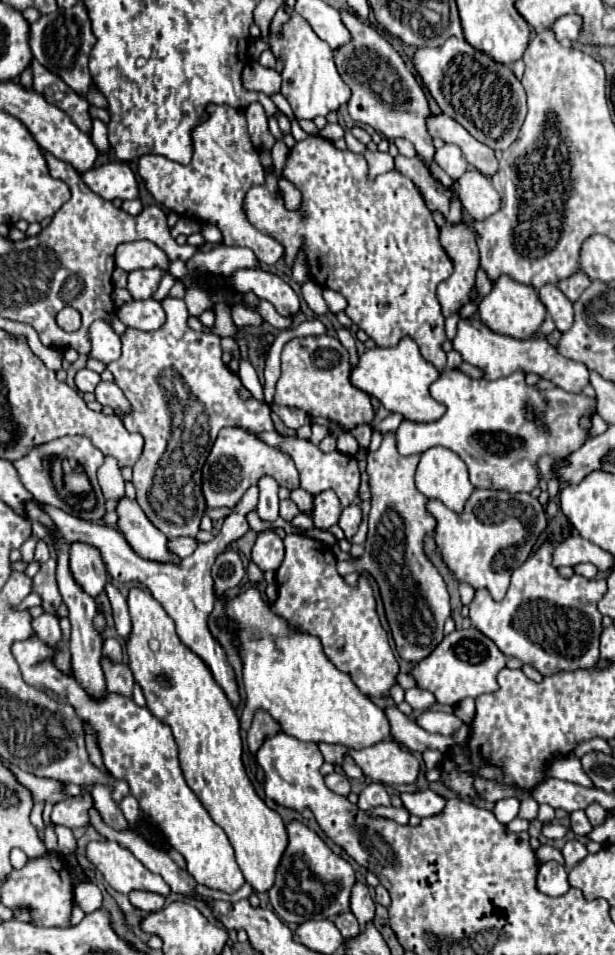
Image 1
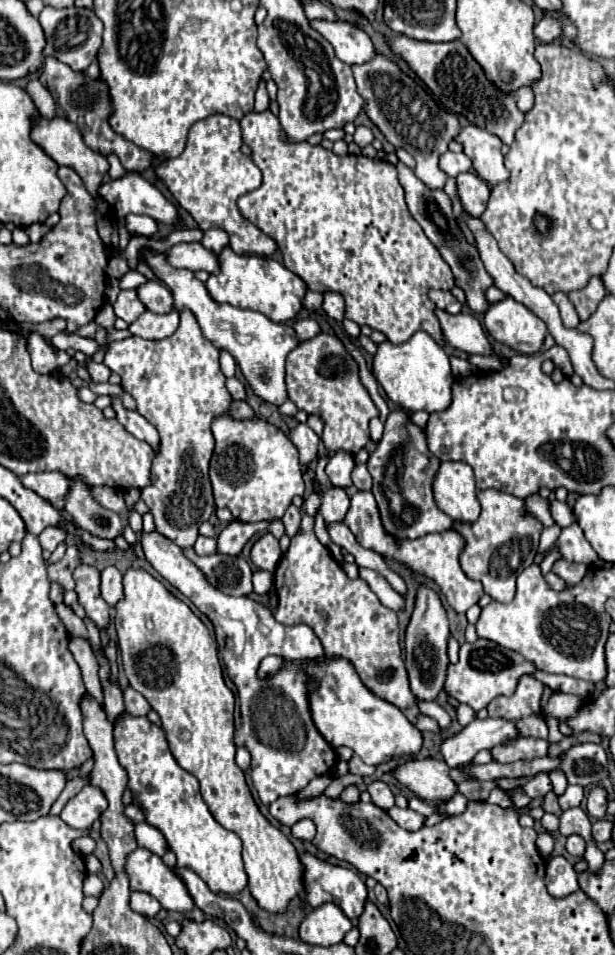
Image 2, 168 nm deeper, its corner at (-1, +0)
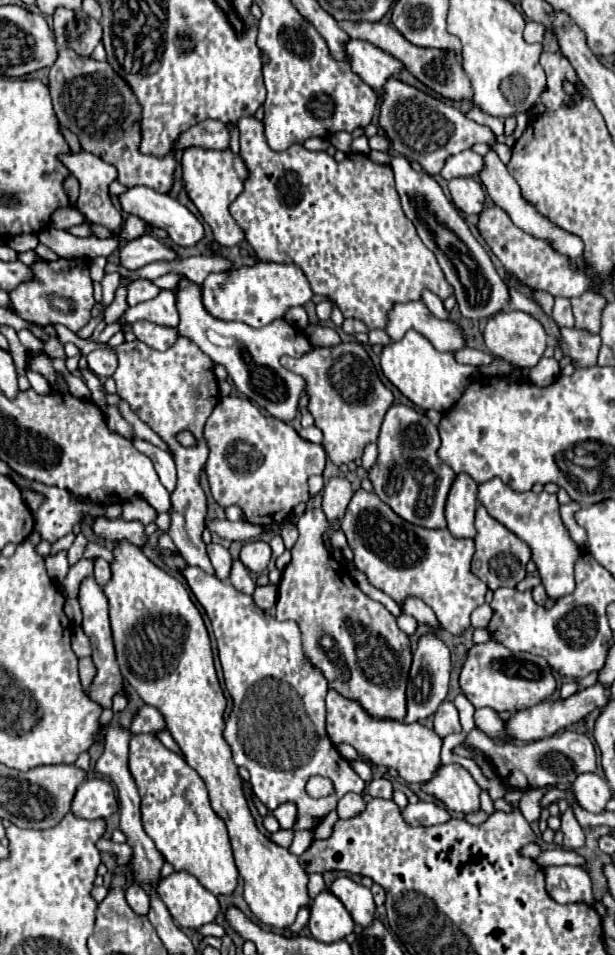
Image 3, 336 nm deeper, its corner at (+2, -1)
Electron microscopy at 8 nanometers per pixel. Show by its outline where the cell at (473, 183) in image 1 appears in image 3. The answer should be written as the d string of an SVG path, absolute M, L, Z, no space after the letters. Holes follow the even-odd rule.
M454 178L448 182L450 196L454 206L470 216L470 214L480 214L484 206L484 190L482 184L476 182L474 178Z

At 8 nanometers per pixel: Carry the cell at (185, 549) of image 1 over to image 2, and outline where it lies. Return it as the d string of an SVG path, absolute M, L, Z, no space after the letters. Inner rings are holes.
M199 535L195 545L193 545L193 549L195 549L197 555L211 555L211 553L215 553L215 537L201 537Z

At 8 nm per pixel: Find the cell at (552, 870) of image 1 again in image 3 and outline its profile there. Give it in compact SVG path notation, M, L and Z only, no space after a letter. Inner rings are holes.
M550 866L550 868L544 868L544 874L546 874L546 890L556 902L594 904L592 880L584 868Z

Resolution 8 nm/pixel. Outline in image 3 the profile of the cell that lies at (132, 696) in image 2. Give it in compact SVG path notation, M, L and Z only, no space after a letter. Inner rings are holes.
M144 706L134 716L134 722L132 722L132 728L130 728L132 734L158 734L162 730L166 730L164 716L152 706Z

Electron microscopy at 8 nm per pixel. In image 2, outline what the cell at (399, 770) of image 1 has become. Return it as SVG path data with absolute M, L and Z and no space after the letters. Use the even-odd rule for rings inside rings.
M407 759L397 765L393 777L409 787L415 795L427 801L445 801L455 795L455 783L447 777L445 761L435 759Z

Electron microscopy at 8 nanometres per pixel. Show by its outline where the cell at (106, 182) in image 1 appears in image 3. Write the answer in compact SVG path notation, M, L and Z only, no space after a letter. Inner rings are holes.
M134 186L120 196L120 204L122 204L124 212L142 218L148 226L164 228L168 232L168 236L174 240L174 244L178 244L178 246L190 248L190 246L196 246L204 238L202 222L184 204L180 204L176 198L172 198L168 194L160 194L146 186Z

